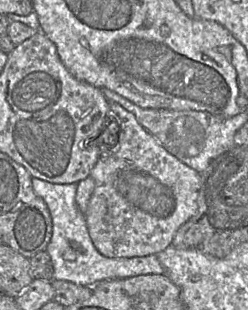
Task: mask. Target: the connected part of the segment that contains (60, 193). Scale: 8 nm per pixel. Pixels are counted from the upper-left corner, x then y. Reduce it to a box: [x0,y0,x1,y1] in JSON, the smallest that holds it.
[32,177,164,287]

